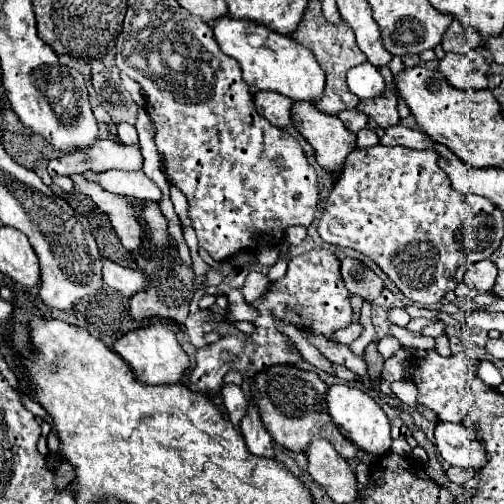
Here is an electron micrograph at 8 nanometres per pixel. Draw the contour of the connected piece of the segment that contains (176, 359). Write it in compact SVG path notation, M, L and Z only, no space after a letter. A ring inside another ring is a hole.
M152 322L132 332L124 332L114 340L114 352L120 354L130 364L136 378L146 384L176 384L188 370L188 354L178 344L174 332L162 322Z

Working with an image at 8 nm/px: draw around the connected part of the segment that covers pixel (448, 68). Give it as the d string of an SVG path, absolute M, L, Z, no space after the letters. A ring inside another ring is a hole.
M448 52L440 60L438 70L446 76L448 84L458 90L476 92L488 88L488 80L486 80L488 64L480 56L480 52L470 52L470 54Z

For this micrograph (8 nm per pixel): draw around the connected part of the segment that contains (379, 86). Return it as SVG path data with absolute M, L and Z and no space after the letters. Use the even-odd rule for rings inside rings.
M370 62L350 68L346 74L346 84L350 92L354 92L360 100L372 100L374 96L378 96L378 92L386 90L384 78Z

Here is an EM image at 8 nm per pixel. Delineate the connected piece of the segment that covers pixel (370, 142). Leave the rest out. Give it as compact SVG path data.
M364 128L360 130L360 134L356 134L356 146L376 146L378 144L378 136L374 130Z

